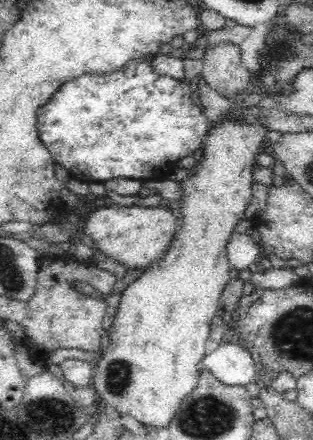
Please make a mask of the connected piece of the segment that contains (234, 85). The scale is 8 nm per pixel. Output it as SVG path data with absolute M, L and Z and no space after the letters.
M234 44L211 46L202 58L202 79L227 98L237 92L246 92L251 73L244 67L241 57L239 46Z

